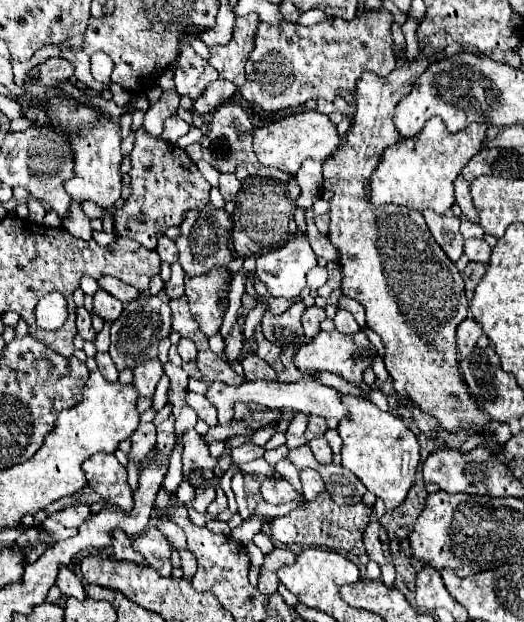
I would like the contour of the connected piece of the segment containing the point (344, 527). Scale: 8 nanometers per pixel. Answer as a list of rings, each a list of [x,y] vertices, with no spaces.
[[[321,492],[313,502],[305,502],[291,514],[283,518],[275,518],[271,522],[271,538],[279,544],[305,544],[305,546],[319,546],[327,550],[345,550],[355,556],[365,554],[363,546],[363,532],[369,526],[371,508],[363,502],[353,506],[337,506],[327,492]]]

